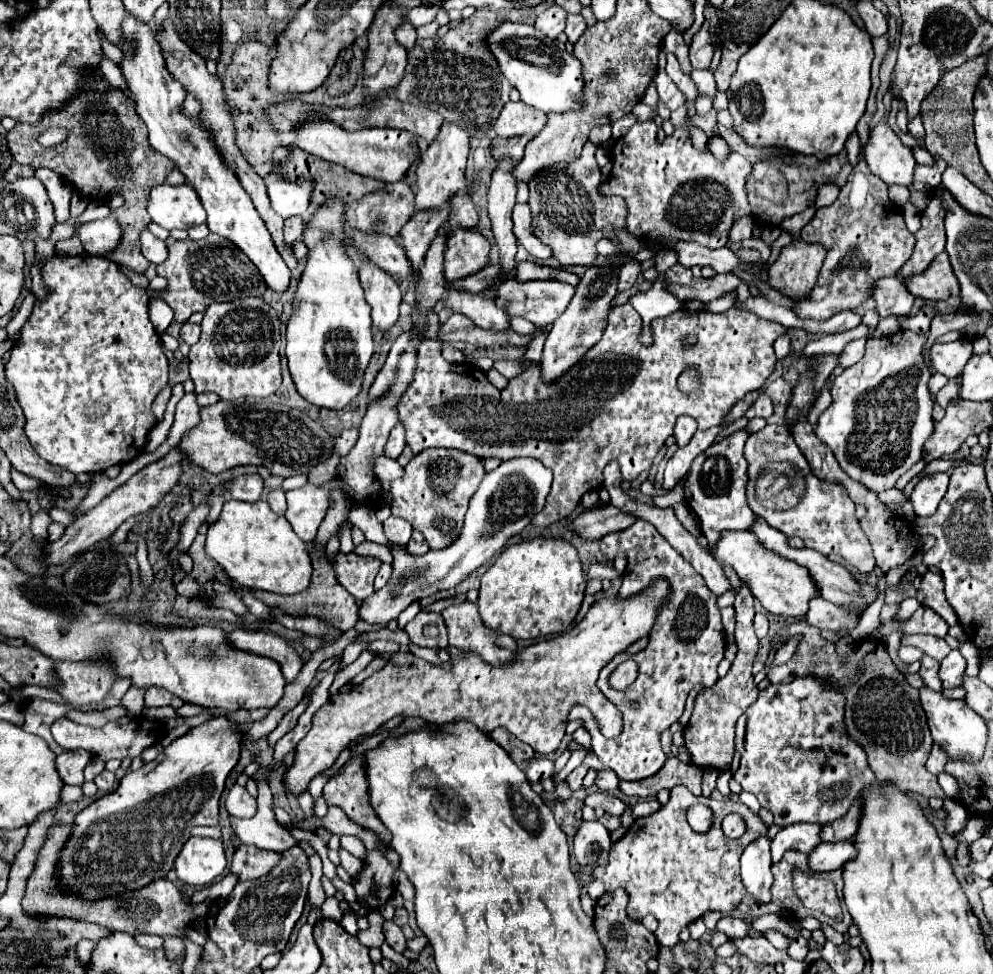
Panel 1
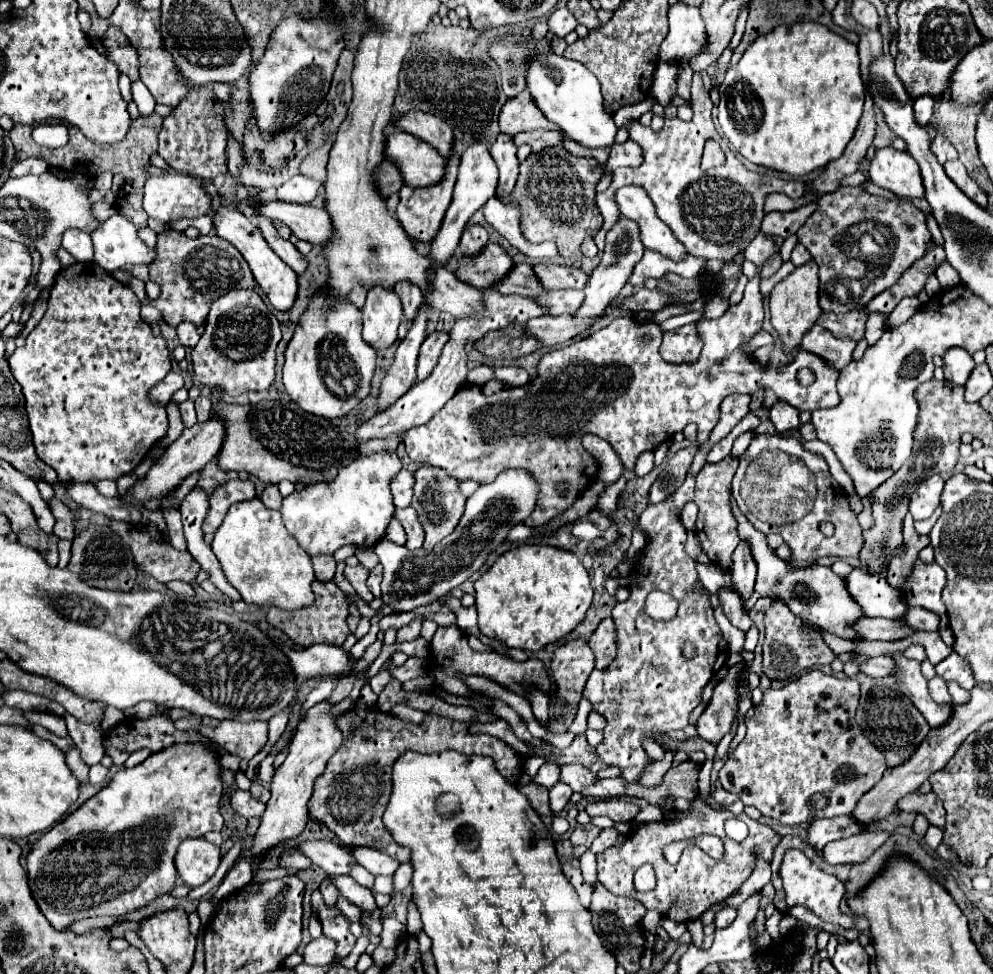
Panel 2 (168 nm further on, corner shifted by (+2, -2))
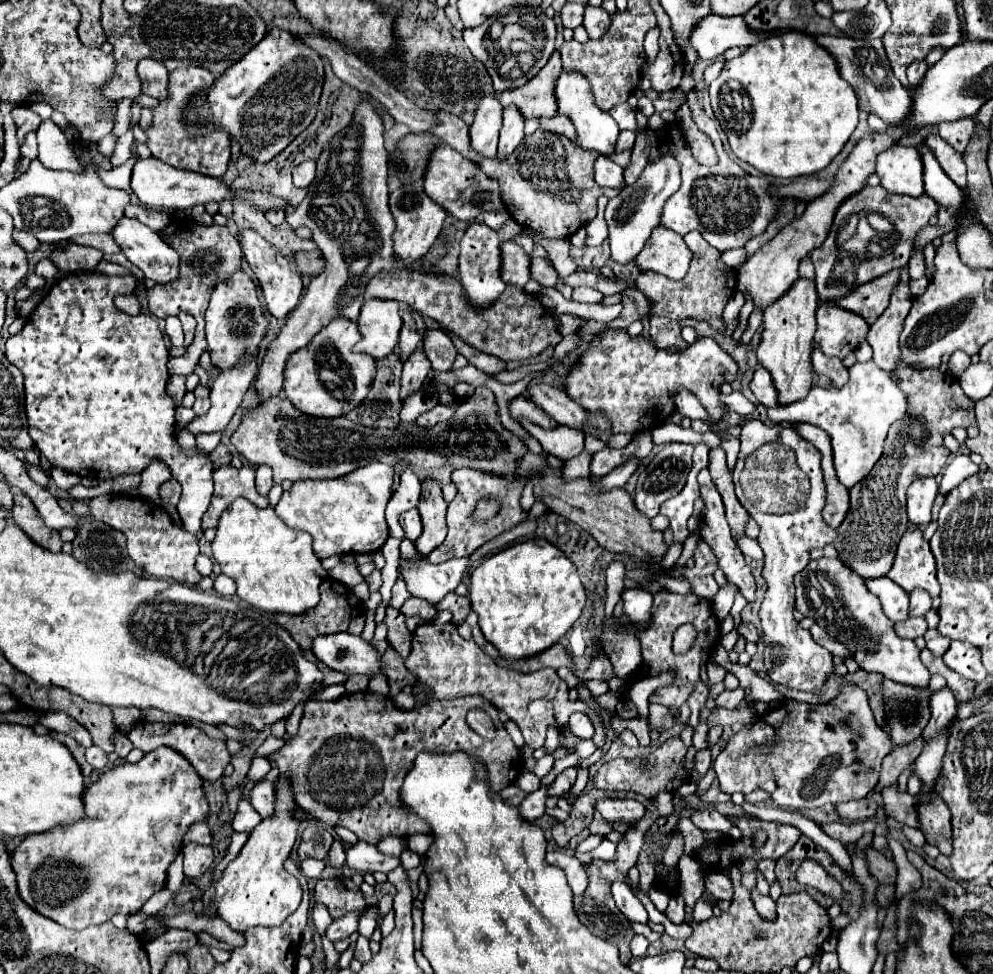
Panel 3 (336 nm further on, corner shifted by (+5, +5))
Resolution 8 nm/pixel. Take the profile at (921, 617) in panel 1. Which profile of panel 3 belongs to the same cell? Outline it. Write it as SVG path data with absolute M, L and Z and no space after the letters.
M914 589L910 595L910 615L924 617L932 609L932 599L922 589Z

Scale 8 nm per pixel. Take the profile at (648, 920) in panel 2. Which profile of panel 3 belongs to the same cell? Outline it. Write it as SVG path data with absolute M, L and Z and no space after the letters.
M653 886L650 891L649 897L652 903L660 912L664 913L666 911L670 900L670 895L668 895L668 893L664 891L664 889L660 889L660 887Z

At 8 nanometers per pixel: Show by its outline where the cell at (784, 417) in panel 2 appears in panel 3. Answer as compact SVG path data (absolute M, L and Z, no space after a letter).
M760 367L754 373L754 379L750 381L750 389L756 395L758 403L762 403L764 407L772 407L772 409L780 407L780 403L778 403L778 389L774 387L772 375L764 367Z

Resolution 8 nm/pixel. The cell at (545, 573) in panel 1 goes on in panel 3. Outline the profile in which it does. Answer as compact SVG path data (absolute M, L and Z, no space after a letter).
M528 539L502 549L484 559L470 575L470 603L478 613L478 625L484 637L500 651L504 659L532 657L554 643L574 625L586 605L586 591L578 577L576 565L546 539Z

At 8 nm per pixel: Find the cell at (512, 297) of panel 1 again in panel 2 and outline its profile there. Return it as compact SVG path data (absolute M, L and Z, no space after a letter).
M547 290L535 300L539 304L549 306L551 316L575 314L579 306L583 304L583 292L581 290Z

